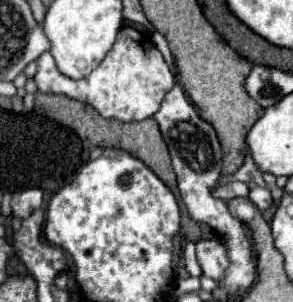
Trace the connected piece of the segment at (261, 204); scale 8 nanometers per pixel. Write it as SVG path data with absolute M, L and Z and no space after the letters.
M259 186L251 188L251 192L249 192L249 200L251 200L261 212L267 210L267 208L273 204L273 196L271 196L271 192L269 192L267 188L259 188Z

